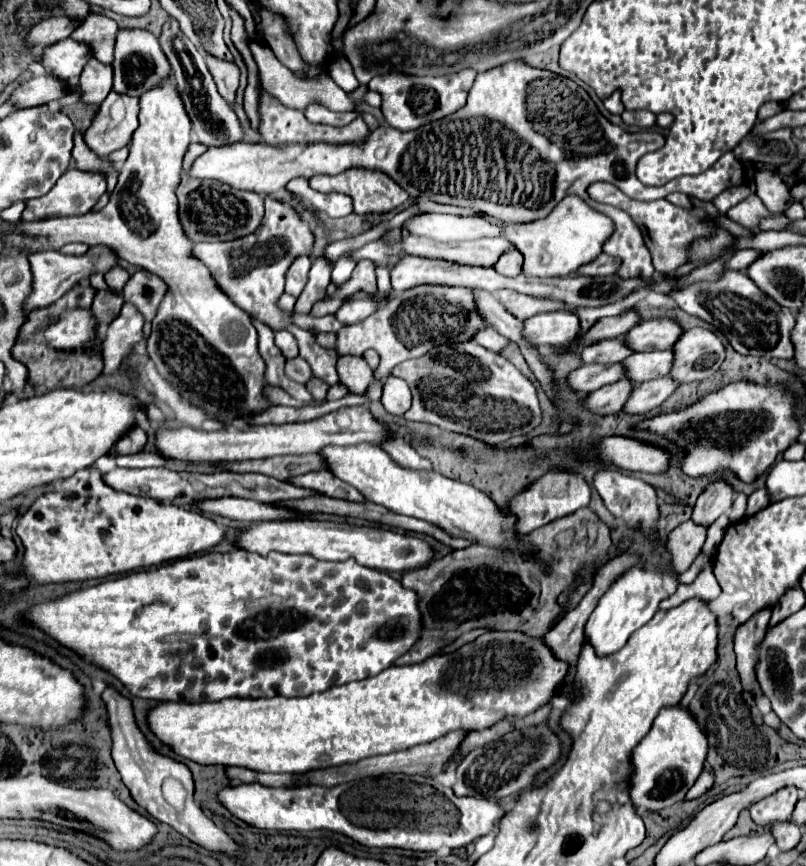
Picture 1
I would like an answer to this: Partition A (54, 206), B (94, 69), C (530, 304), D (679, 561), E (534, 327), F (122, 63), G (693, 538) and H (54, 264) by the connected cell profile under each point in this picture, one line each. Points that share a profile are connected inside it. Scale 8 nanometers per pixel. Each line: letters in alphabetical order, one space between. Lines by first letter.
A
B
C
D G
E
F
H

